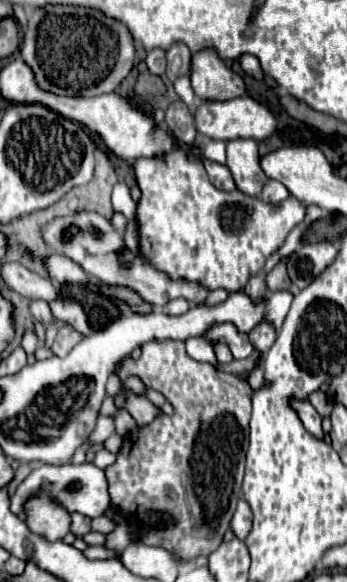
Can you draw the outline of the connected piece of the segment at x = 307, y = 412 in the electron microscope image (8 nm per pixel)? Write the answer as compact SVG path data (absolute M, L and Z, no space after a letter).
M289 398L291 408L299 414L299 420L303 422L303 426L307 428L307 432L311 432L313 436L323 438L321 432L321 416L317 414L317 410L309 404L309 400L297 400L297 398Z

